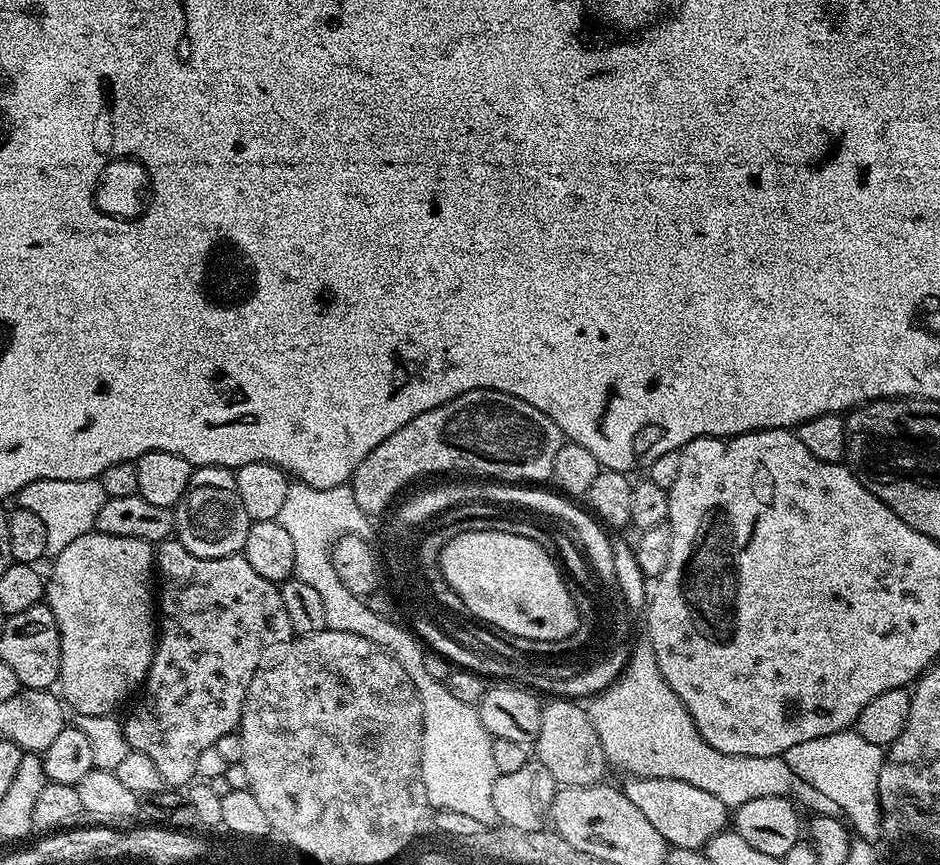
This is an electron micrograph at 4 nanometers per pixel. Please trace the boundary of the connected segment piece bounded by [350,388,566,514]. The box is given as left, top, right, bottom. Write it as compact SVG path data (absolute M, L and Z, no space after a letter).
M475 388L463 392L458 398L418 414L402 430L394 430L386 442L374 446L366 458L352 471L350 481L354 498L365 514L380 512L411 480L419 476L432 476L435 472L477 472L477 477L491 478L496 482L538 482L534 480L552 480L554 458L558 450L566 443L566 437L558 425L542 410L522 402L505 392L489 388Z

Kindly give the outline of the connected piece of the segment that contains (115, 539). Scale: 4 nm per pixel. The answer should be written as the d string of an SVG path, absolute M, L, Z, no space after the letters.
M95 530L87 532L82 538L74 538L66 550L62 550L52 563L52 573L46 576L46 602L58 622L60 641L62 642L62 662L60 663L60 678L58 692L65 705L76 711L77 717L81 716L111 716L116 707L131 694L139 689L148 678L148 671L152 665L152 656L156 652L158 632L154 627L154 548L147 540L138 538L122 538L114 534L102 534Z

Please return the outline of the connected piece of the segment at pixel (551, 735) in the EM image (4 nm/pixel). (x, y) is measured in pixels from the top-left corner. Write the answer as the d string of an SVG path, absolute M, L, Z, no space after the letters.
M552 698L549 701L542 707L542 726L534 742L535 759L554 774L557 785L565 788L601 783L605 779L604 771L609 771L610 765L602 750L598 730L594 730L592 719L588 717L587 707L572 698Z

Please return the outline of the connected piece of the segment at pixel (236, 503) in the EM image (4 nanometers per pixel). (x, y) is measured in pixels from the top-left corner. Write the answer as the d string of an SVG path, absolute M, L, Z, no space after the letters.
M197 467L192 473L192 483L176 503L174 515L175 539L180 540L182 546L190 550L190 554L194 554L199 560L226 558L243 553L246 534L252 521L246 514L246 506L242 506L233 469Z

